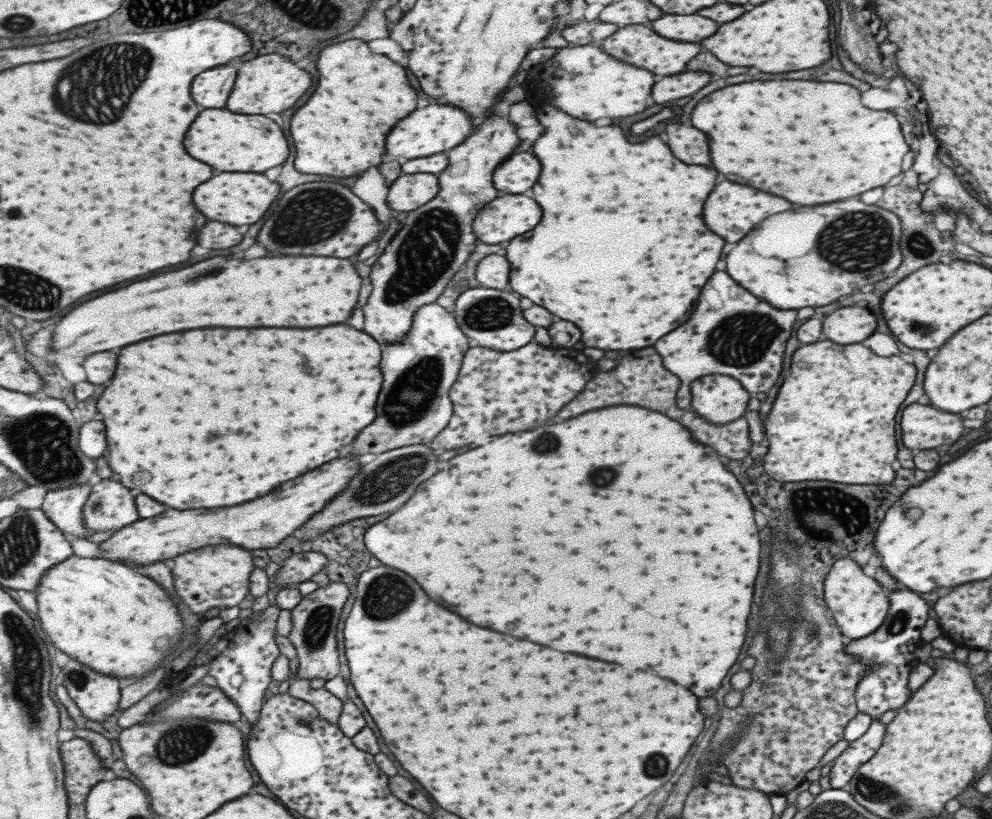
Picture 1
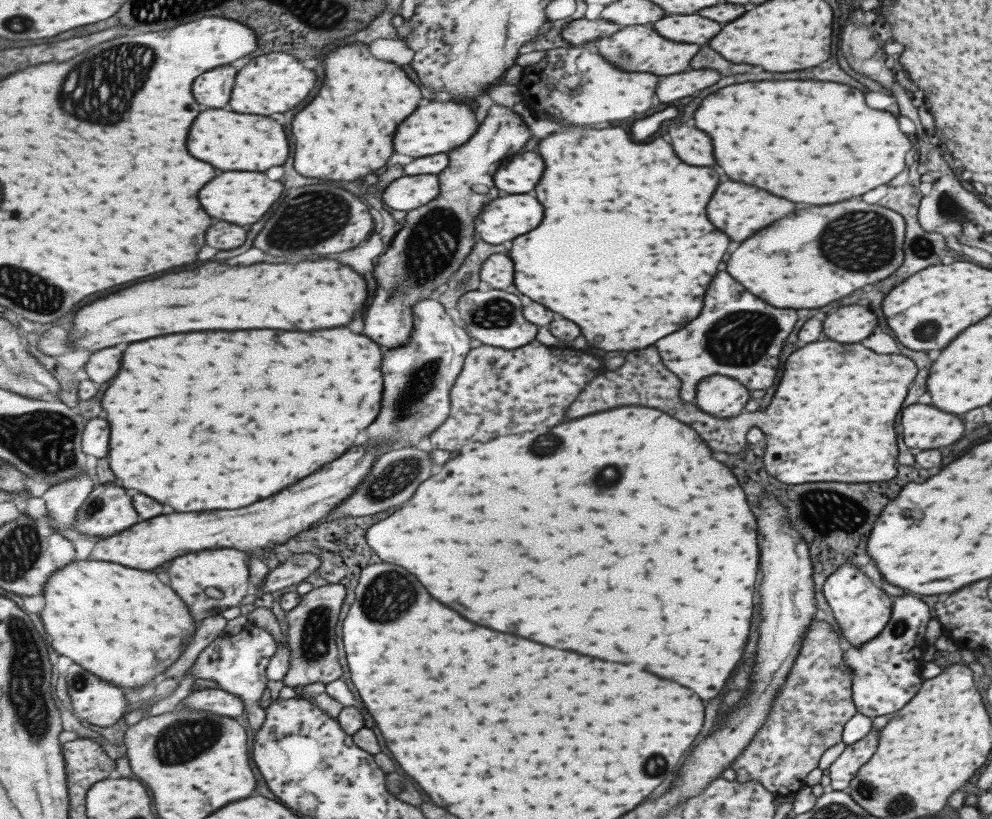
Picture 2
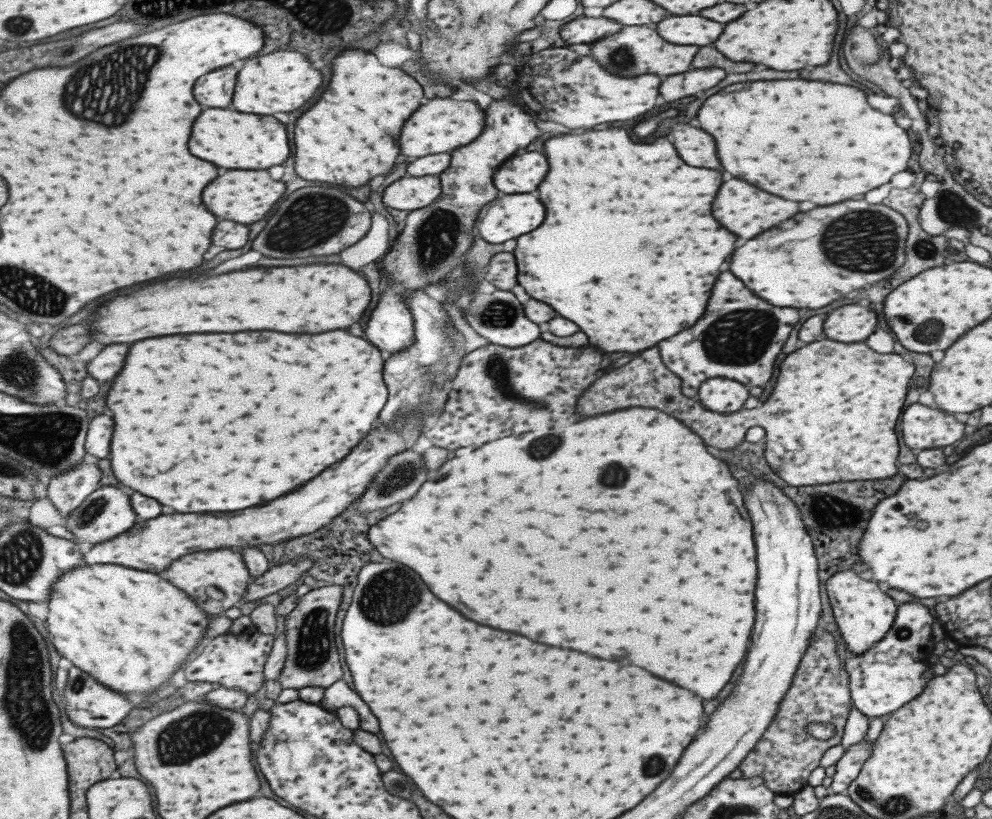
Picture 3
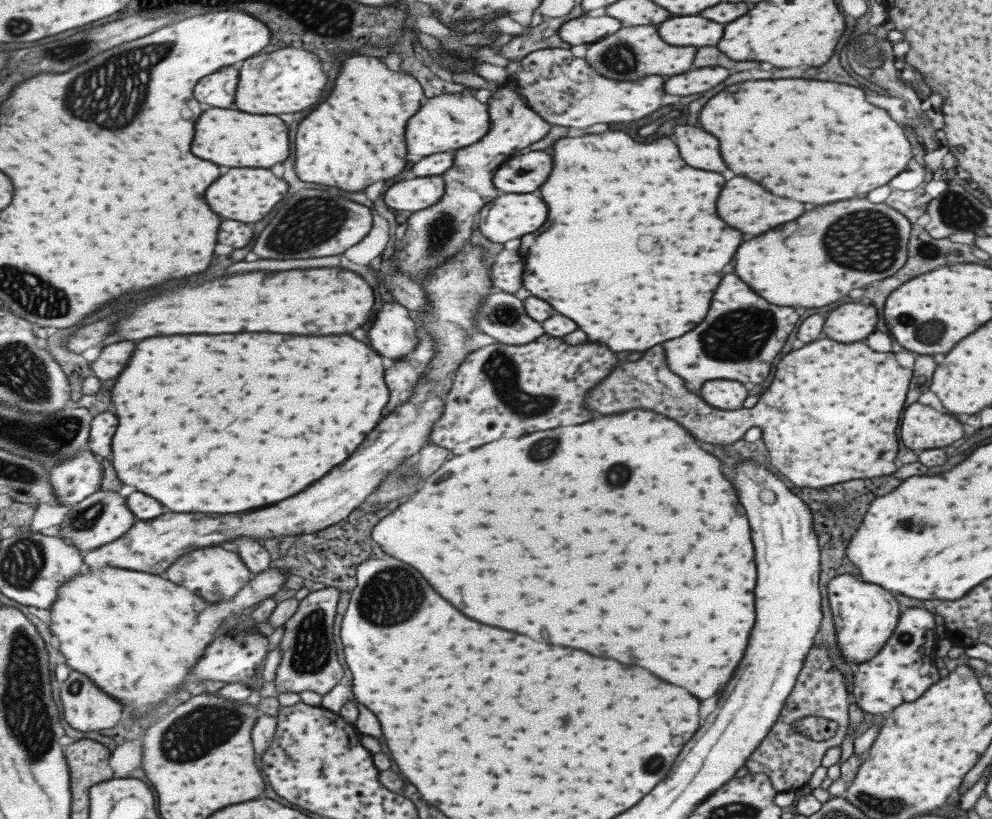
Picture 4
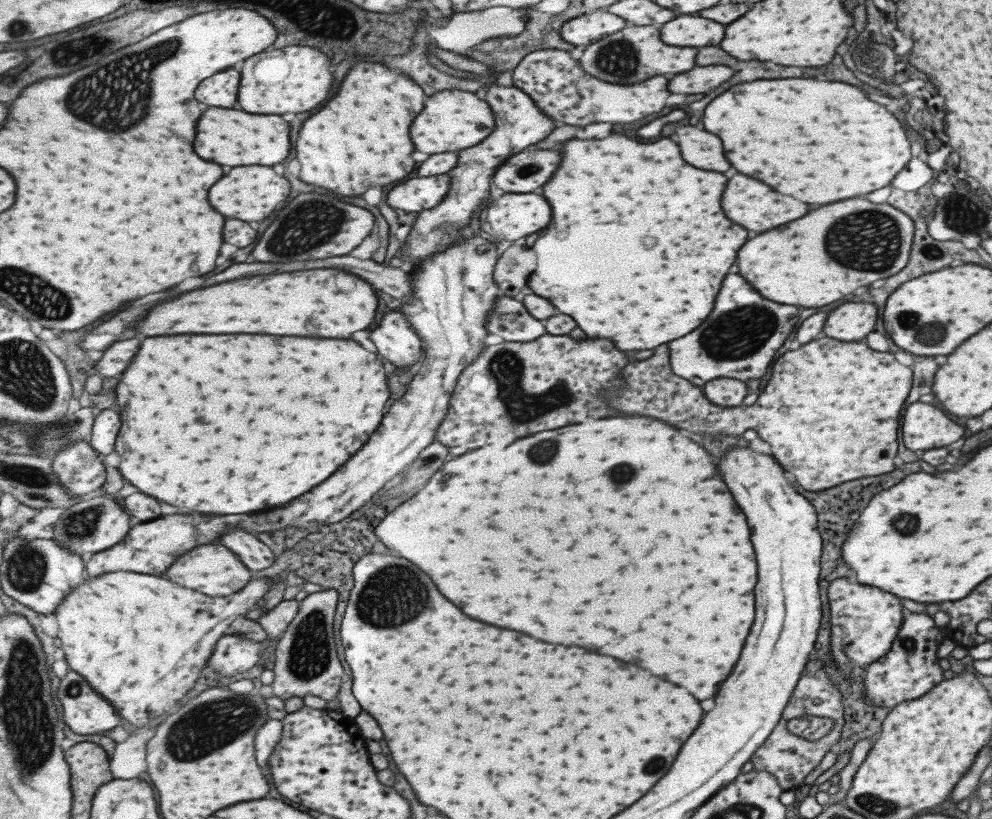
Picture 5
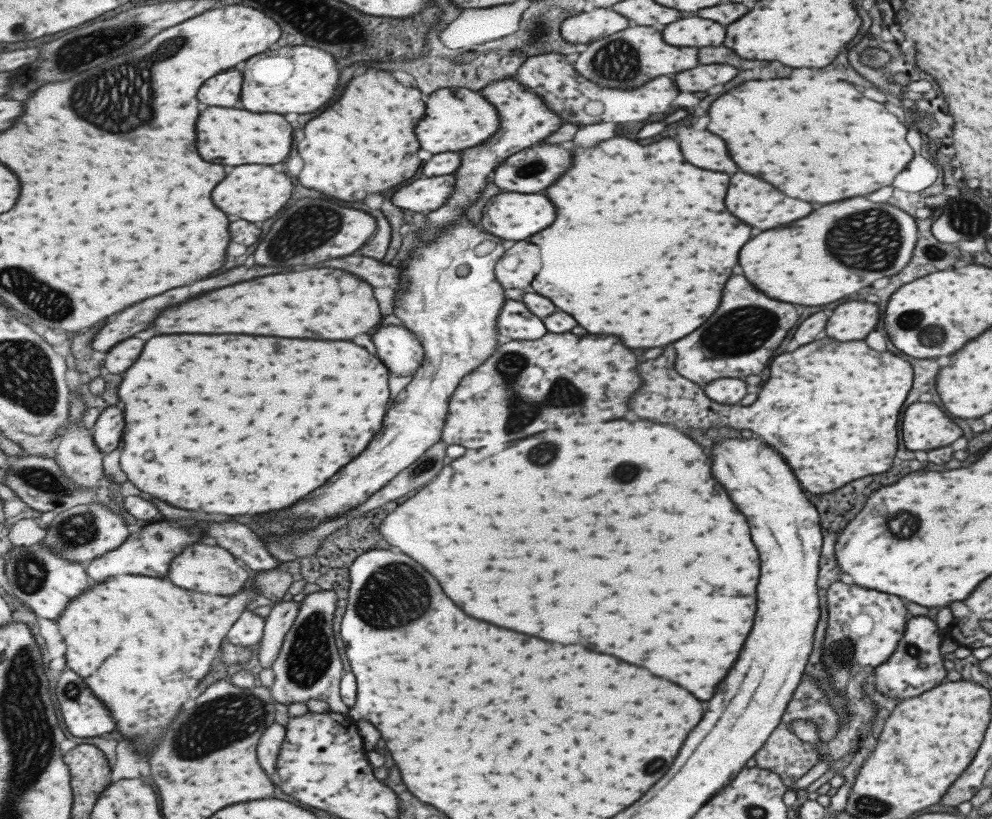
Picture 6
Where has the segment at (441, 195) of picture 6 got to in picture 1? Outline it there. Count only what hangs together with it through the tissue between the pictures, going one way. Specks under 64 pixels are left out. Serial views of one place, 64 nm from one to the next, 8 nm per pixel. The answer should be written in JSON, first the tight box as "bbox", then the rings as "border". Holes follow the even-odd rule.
{"bbox":[387,174,441,212],"border":[[[437,174],[401,176],[389,190],[387,204],[397,212],[413,212],[431,204],[441,194],[441,178]]]}

